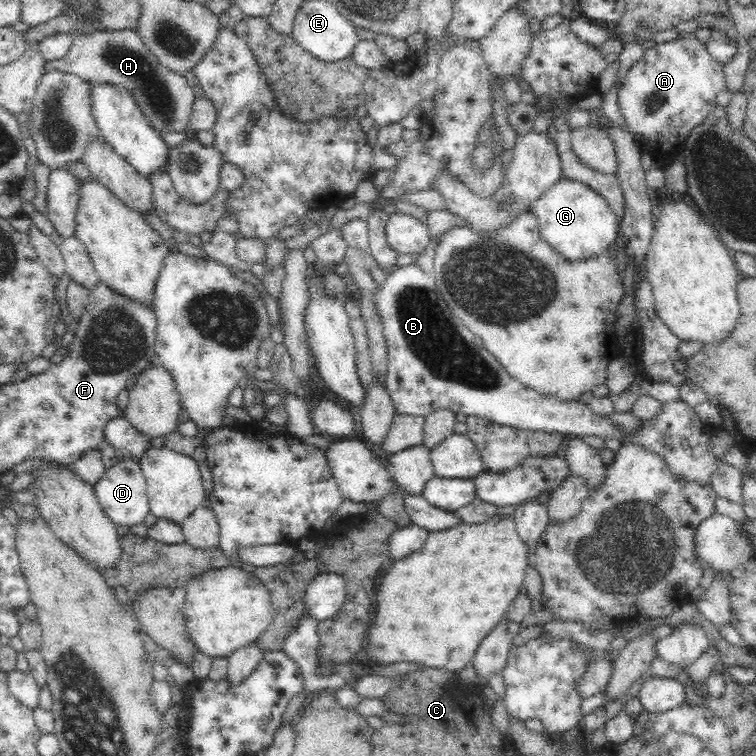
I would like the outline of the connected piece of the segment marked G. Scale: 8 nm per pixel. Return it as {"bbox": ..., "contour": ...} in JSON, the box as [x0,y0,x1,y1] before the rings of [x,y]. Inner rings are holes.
{"bbox":[532,177,619,262],"contour":[[[562,177],[532,205],[544,240],[570,262],[605,254],[615,244],[619,231],[617,216],[612,213],[605,198],[576,180]]]}

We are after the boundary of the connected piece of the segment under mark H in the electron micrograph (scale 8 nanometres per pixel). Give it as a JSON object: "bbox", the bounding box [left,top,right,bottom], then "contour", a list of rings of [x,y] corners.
{"bbox":[47,29,196,134],"contour":[[[134,29],[95,30],[73,35],[68,54],[52,63],[48,62],[47,69],[60,70],[89,83],[99,82],[123,88],[135,100],[152,128],[161,130],[164,134],[182,132],[189,127],[196,99],[192,85],[186,77],[165,68]]]}

